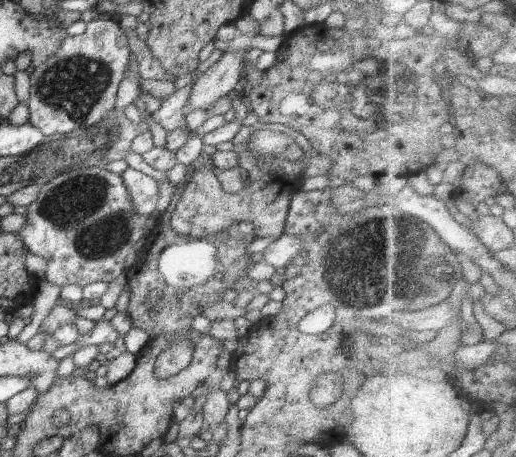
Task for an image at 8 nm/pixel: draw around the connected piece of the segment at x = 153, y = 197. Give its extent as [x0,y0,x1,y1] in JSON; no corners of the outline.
[121,167,159,216]

